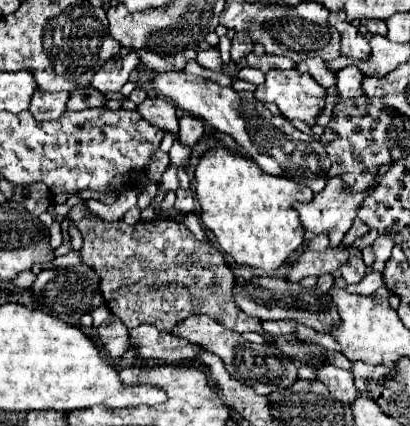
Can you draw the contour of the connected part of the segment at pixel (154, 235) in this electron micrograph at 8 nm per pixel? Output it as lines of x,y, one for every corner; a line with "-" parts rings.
79,204
69,212
71,222
83,234
81,256
87,266
91,266
101,278
101,292
107,308
119,316
127,328
137,328
141,324
151,324
159,330
171,330
179,320
193,314
207,314
219,320
225,328
239,334
257,332
267,342
275,344
281,354
295,362
321,366
325,364
327,352
317,344
295,346
283,336
271,336
263,330
259,318
247,316
237,308
233,286
235,276
225,264
221,252
211,246
209,240
195,240
195,236
177,220
157,220
157,222
137,222
127,226
123,220
105,222
97,216
87,216
87,206

